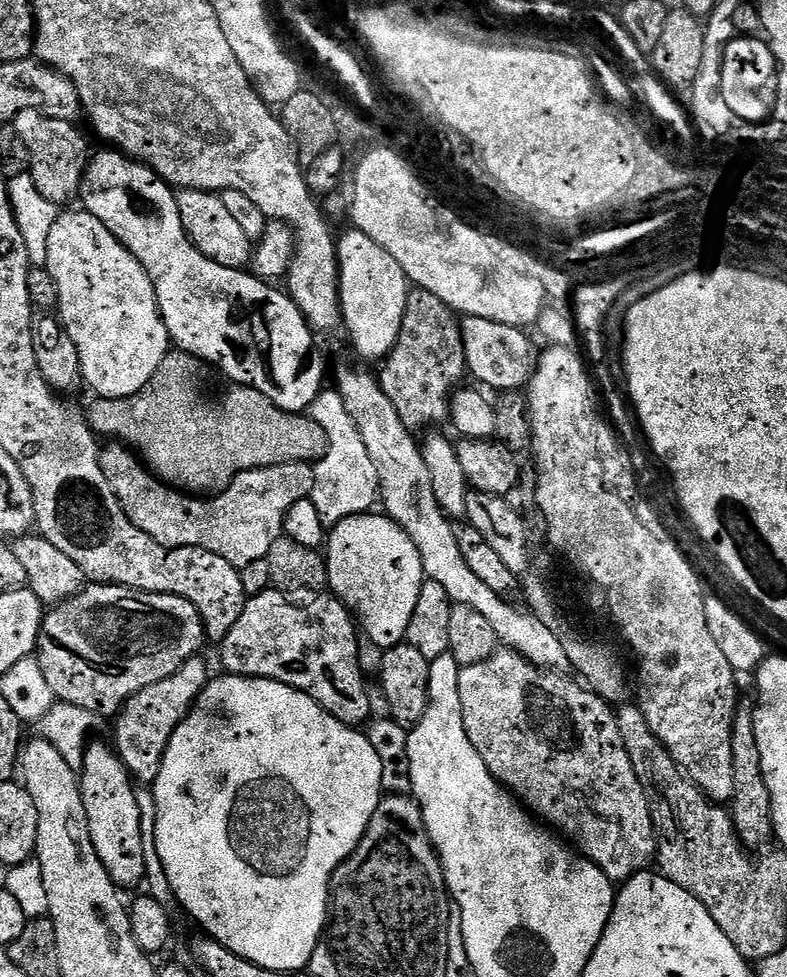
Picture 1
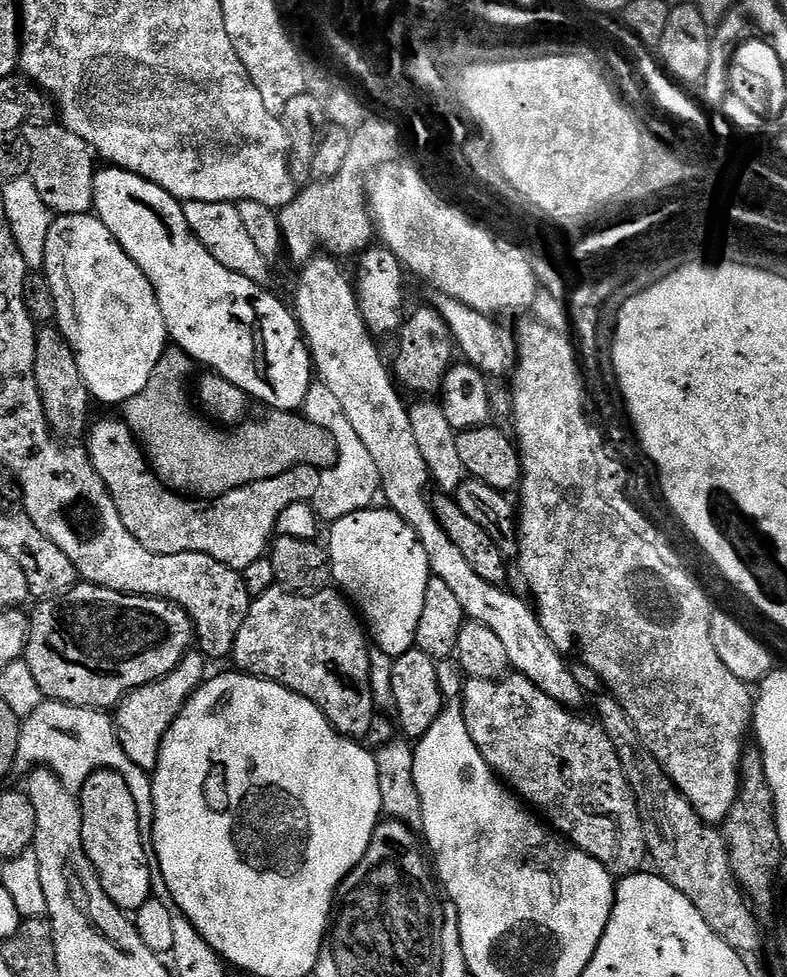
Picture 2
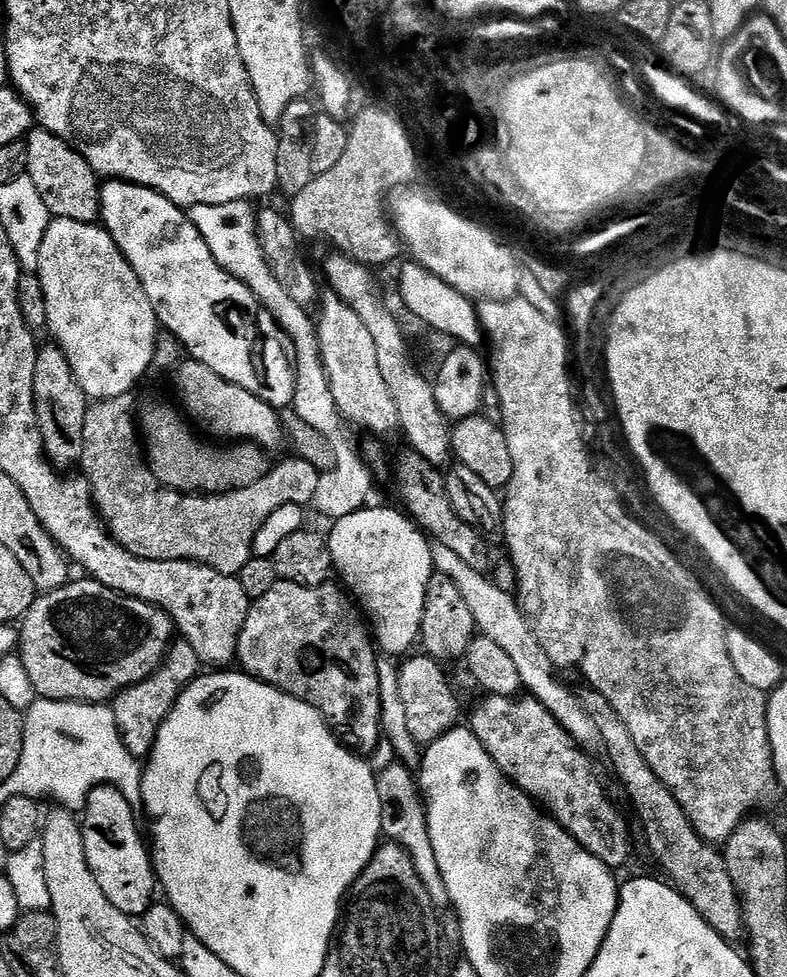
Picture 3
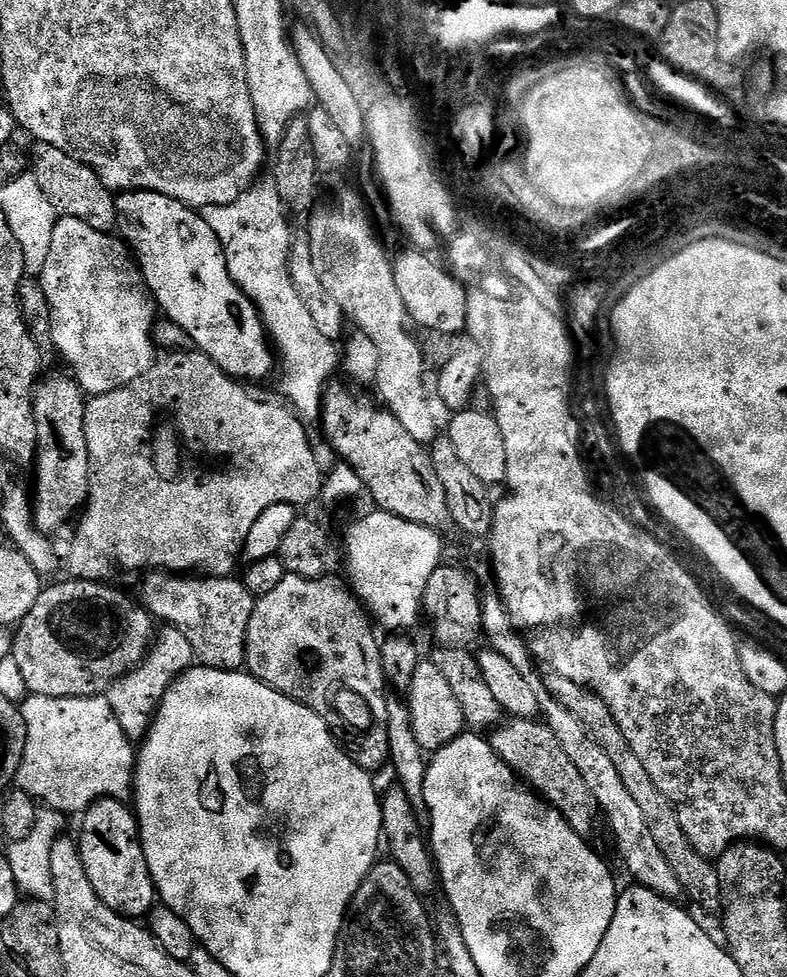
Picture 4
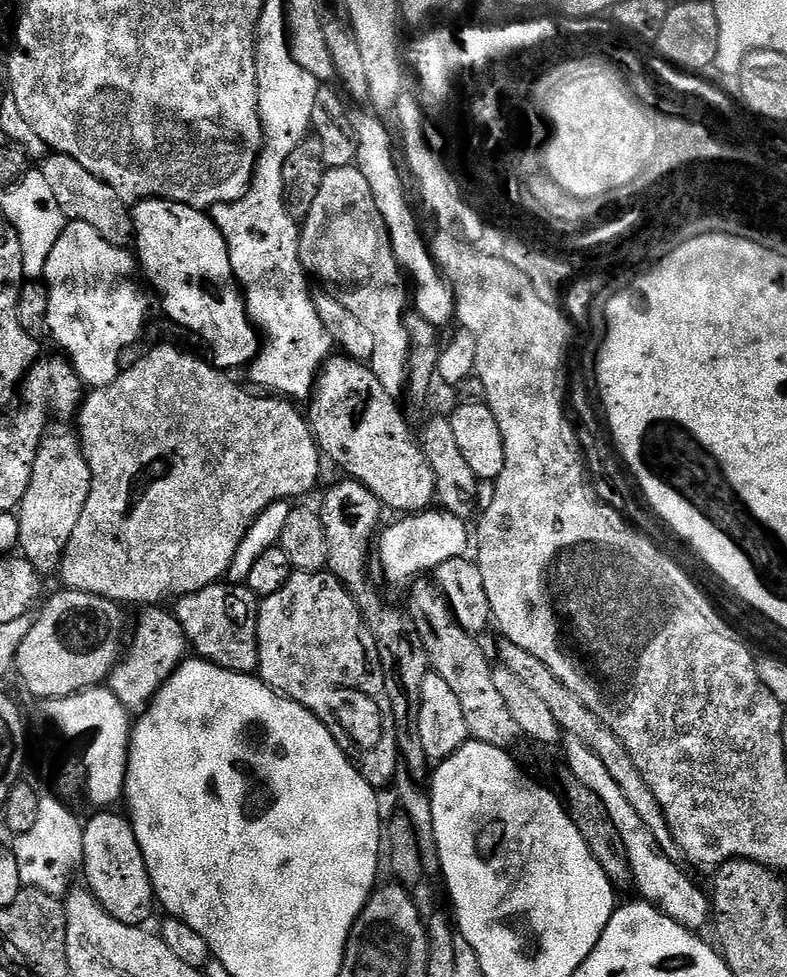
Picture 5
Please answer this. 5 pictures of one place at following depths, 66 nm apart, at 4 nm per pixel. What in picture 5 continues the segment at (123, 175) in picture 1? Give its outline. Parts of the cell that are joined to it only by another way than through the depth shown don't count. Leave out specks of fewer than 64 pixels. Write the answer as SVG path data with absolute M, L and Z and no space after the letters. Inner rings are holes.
M142 200L131 205L132 227L134 229L134 255L138 261L143 279L152 283L154 291L160 295L164 312L176 324L189 328L196 336L201 336L212 351L211 363L221 370L232 368L247 369L260 354L262 347L258 329L248 317L248 307L244 304L241 289L232 274L228 243L222 238L218 226L207 211L191 208L173 200Z

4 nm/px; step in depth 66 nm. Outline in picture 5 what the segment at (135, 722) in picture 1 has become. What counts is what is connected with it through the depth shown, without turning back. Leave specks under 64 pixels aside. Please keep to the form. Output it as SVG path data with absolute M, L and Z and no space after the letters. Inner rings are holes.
M148 606L141 611L144 613L137 618L136 629L133 632L131 629L126 651L106 681L106 687L114 694L114 698L118 698L118 702L122 702L130 714L145 712L156 697L156 691L163 686L172 671L184 663L190 648L178 618L164 608L167 607Z

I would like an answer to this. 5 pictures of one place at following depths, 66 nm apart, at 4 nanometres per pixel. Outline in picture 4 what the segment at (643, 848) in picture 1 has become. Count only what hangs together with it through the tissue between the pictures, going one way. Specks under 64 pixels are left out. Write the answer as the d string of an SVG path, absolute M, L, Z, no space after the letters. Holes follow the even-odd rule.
M508 718L491 733L490 743L502 762L506 762L506 766L510 766L533 792L543 796L553 808L557 808L579 836L591 837L596 814L598 818L597 800L590 786L586 786L582 774L578 774L578 766L570 762L570 754L566 754L562 742L558 742L558 738L554 736L554 730L550 730L539 719Z

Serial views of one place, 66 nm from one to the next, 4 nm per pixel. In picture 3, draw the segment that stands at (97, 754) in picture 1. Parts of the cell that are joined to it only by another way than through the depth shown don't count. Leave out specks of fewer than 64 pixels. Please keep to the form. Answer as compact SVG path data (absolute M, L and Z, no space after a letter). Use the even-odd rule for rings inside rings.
M99 784L98 787L88 795L88 805L84 807L82 813L82 827L84 829L84 845L86 846L86 862L90 862L90 870L94 874L94 879L98 882L98 887L102 894L106 894L106 899L114 905L117 910L122 910L122 914L133 918L143 917L144 911L154 902L152 896L158 892L158 881L156 869L152 863L149 845L140 837L138 818L122 798L122 794L113 784Z

